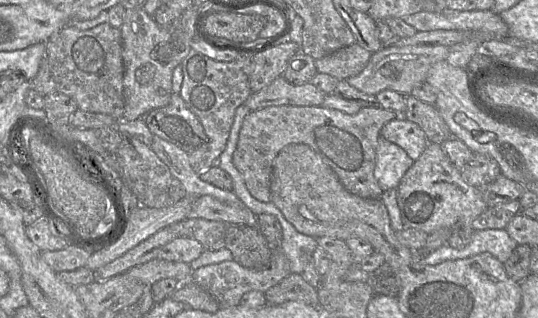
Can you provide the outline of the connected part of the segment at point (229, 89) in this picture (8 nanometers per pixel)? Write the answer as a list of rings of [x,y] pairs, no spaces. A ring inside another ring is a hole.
[[[191,49],[182,62],[182,71],[183,83],[180,95],[187,107],[200,120],[207,136],[207,140],[202,146],[188,154],[191,167],[197,174],[200,174],[214,165],[225,150],[236,110],[241,104],[245,103],[252,93],[249,79],[253,71],[253,56],[242,55],[242,57],[237,60],[221,62],[213,60],[194,49]]]

